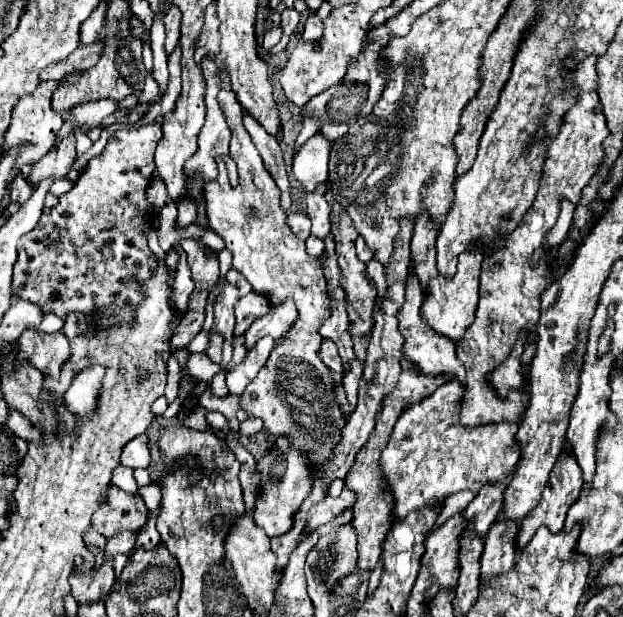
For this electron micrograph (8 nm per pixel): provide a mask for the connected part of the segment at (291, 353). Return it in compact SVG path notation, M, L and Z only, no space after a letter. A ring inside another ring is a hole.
M224 77L218 101L224 109L228 127L232 129L230 157L238 165L240 183L238 187L232 187L222 165L218 179L204 185L208 227L224 239L226 249L232 253L232 267L248 279L254 293L264 295L272 307L278 307L292 297L298 309L296 323L276 341L258 379L254 379L246 389L246 395L240 397L242 409L264 421L268 451L276 447L276 441L282 435L290 437L290 445L300 447L308 455L308 463L316 473L340 443L342 427L346 427L348 421L336 401L336 379L332 373L324 373L326 365L318 357L322 343L320 327L330 317L326 279L320 263L306 253L304 241L290 231L286 213L280 205L280 189L264 169L262 157L242 123L242 105Z

